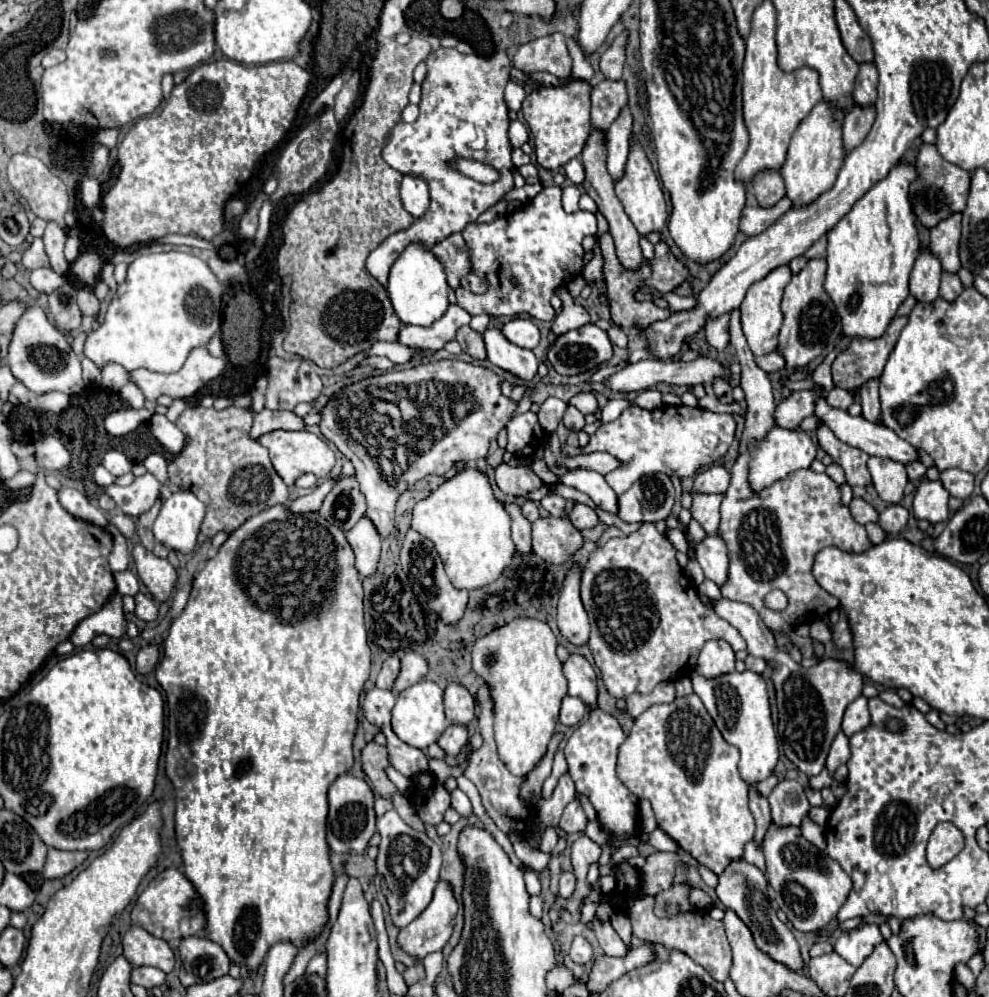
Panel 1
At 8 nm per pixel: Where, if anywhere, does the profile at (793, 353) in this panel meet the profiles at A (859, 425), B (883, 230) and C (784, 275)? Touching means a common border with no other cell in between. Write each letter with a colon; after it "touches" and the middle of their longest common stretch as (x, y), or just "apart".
A: apart
B: touches (831, 299)
C: touches (781, 311)

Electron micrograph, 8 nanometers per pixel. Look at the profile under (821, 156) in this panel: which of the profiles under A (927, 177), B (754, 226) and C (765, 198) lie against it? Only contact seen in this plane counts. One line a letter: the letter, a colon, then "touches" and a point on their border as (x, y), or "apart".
A: apart
B: touches (789, 201)
C: touches (783, 183)

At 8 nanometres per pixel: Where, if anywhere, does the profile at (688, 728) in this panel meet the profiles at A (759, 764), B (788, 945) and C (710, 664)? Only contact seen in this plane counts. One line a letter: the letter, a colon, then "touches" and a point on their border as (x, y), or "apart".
A: touches (722, 737)
B: touches (729, 865)
C: apart

